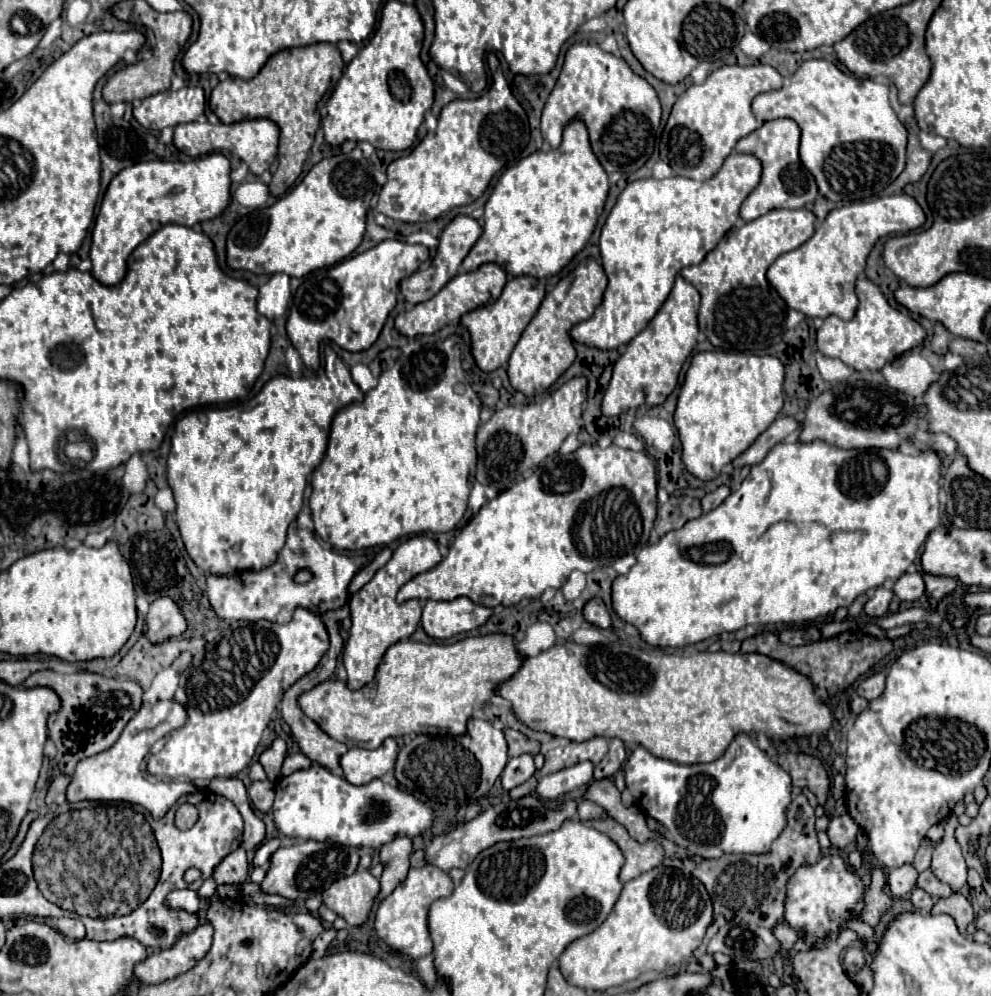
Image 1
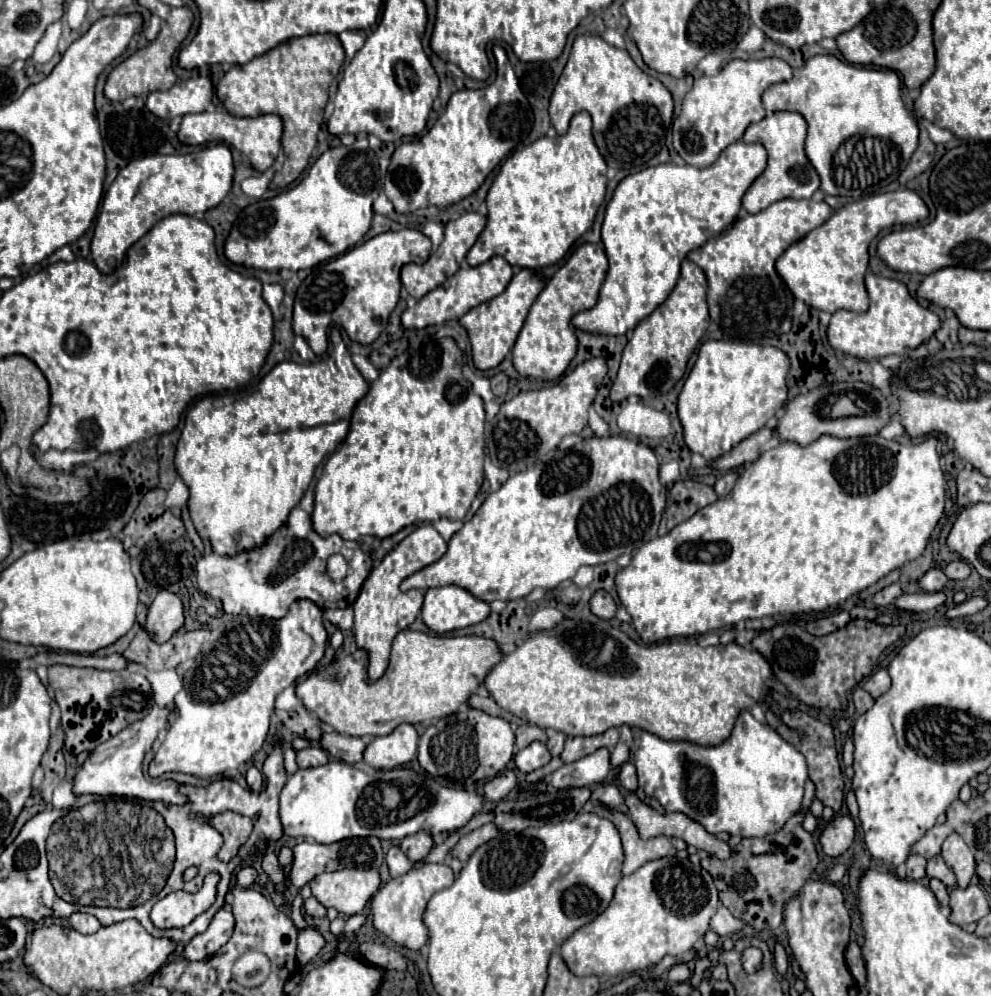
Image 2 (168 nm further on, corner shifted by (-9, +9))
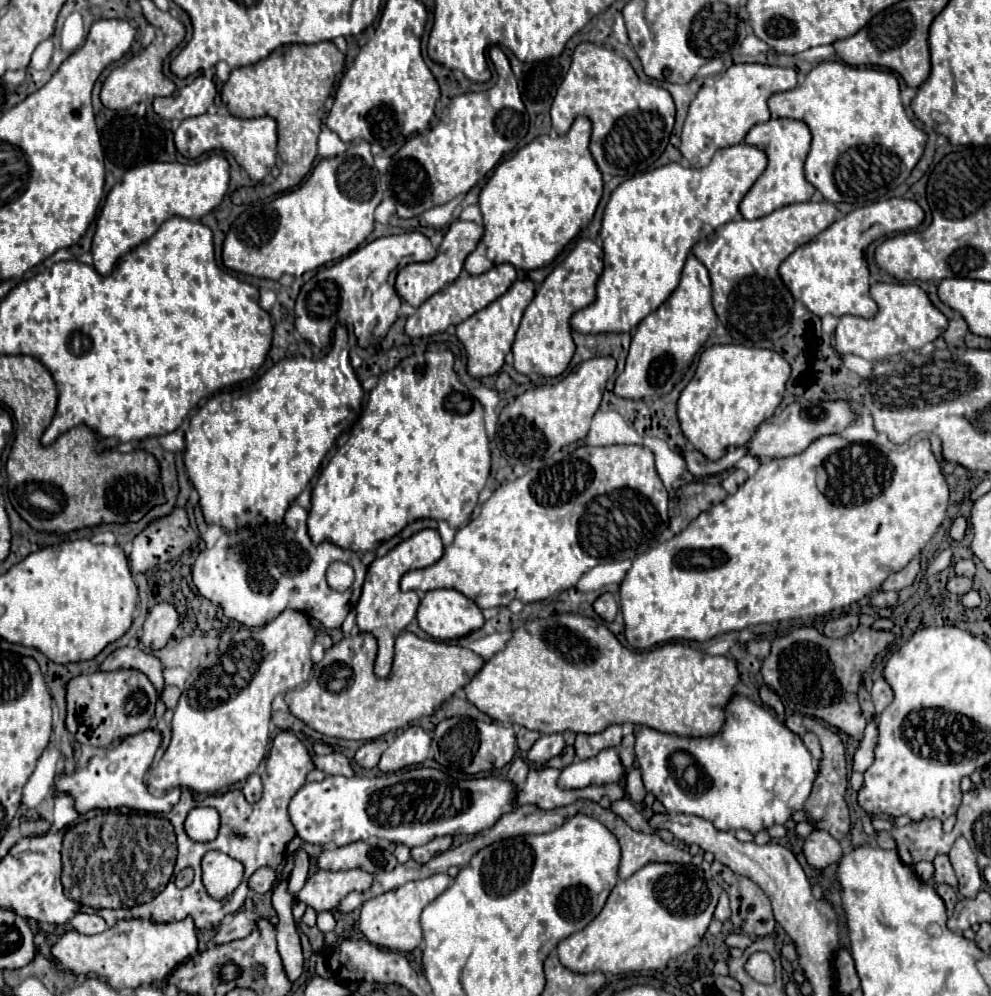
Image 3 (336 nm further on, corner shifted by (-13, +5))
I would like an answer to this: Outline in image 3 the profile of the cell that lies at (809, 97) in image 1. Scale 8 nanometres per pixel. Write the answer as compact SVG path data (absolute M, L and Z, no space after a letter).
M826 61L818 63L802 81L802 85L774 93L768 99L768 107L772 117L788 117L804 121L812 131L812 147L806 159L806 179L824 195L824 199L832 203L854 203L866 205L888 191L896 189L904 183L924 153L926 133L918 129L904 111L900 101L900 85L894 73L884 69L856 69L846 63Z

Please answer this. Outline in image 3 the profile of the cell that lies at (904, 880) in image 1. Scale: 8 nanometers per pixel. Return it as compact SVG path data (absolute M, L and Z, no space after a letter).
M920 861L914 865L914 871L916 875L922 879L922 881L930 881L934 877L934 865L930 861Z

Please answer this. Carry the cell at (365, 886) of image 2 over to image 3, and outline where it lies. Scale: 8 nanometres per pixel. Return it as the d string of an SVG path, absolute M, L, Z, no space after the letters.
M360 869L350 871L316 871L308 877L304 889L296 895L298 901L314 907L316 911L332 911L344 895L358 891L364 893L372 887L372 875Z

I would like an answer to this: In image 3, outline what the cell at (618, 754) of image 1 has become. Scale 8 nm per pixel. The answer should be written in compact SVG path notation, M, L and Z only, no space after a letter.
M624 727L624 739L622 739L622 745L618 747L618 753L620 753L620 761L624 765L624 769L630 769L632 763L634 763L634 731L632 727Z

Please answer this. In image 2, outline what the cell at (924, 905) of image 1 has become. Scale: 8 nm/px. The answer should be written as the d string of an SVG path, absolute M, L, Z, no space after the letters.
M930 879L930 889L934 891L936 899L940 899L940 903L948 905L948 889L946 889L944 883L940 883L938 879Z

